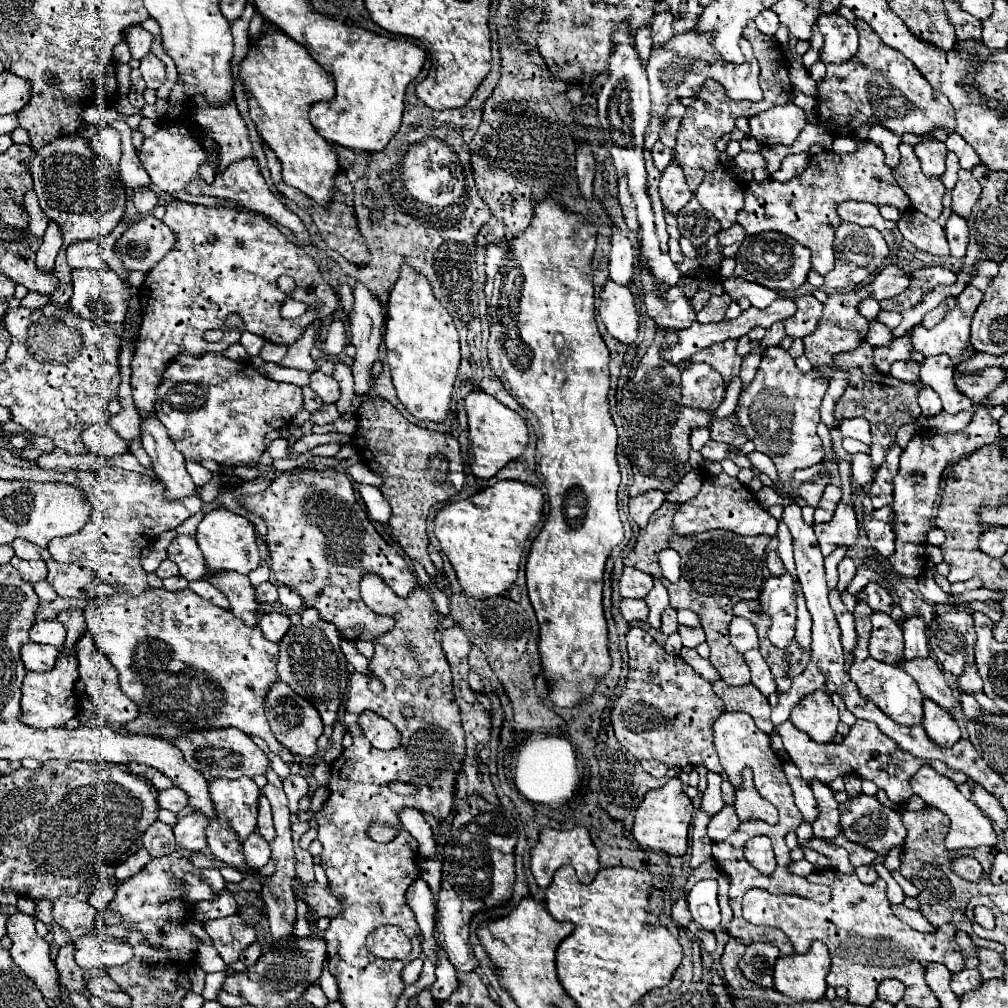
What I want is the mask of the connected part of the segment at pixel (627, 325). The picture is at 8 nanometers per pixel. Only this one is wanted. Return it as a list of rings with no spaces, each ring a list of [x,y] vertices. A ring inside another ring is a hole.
[[[608,278],[600,292],[600,318],[616,340],[624,344],[632,344],[636,340],[638,312],[628,286],[616,284]]]

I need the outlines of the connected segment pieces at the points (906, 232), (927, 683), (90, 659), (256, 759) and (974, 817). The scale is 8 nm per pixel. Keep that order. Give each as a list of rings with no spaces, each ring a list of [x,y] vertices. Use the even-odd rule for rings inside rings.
[[[910,208],[898,220],[898,230],[916,248],[936,254],[936,256],[948,256],[950,252],[948,252],[948,242],[944,236],[944,226],[946,226],[946,220],[950,218],[950,214],[952,214],[952,210],[946,208],[940,214],[940,218],[932,220],[926,214]]]
[[[916,658],[902,662],[900,668],[904,668],[918,684],[920,692],[934,700],[938,706],[942,706],[946,712],[954,714],[960,710],[960,692],[952,688],[948,676],[938,668],[938,664],[932,658]]]
[[[84,632],[80,636],[80,642],[76,642],[76,658],[78,658],[78,670],[80,670],[80,680],[86,684],[86,692],[88,696],[92,698],[94,702],[94,712],[106,720],[112,728],[122,728],[126,722],[134,720],[138,716],[138,706],[128,698],[124,696],[122,688],[120,688],[120,682],[118,682],[118,672],[112,668],[110,660],[94,646],[94,640],[92,640],[92,634],[90,632]]]
[[[226,728],[226,730],[210,730],[210,732],[192,732],[192,734],[184,734],[176,740],[170,740],[172,744],[176,744],[182,752],[184,758],[188,758],[188,764],[192,764],[192,768],[200,770],[204,774],[206,780],[212,778],[240,778],[240,776],[264,776],[268,766],[270,766],[270,758],[252,742],[252,738],[236,728]]]
[[[922,766],[922,768],[912,776],[910,786],[912,786],[914,794],[918,794],[928,806],[934,806],[934,808],[938,808],[940,812],[948,814],[948,818],[950,818],[950,832],[948,832],[948,836],[946,836],[946,848],[948,848],[948,850],[978,848],[978,846],[990,846],[990,848],[994,848],[994,846],[998,844],[998,836],[996,836],[996,830],[994,830],[992,822],[984,816],[984,812],[982,812],[972,800],[966,800],[966,798],[960,794],[958,786],[956,786],[950,778],[938,774],[938,772],[932,770],[930,766]]]

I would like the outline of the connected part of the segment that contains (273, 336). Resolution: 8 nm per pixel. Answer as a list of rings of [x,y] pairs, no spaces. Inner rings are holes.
[[[172,200],[166,204],[164,224],[174,232],[176,244],[174,248],[148,272],[144,284],[140,286],[140,310],[142,310],[142,326],[138,344],[132,358],[132,396],[140,420],[146,422],[152,418],[156,408],[156,388],[162,380],[166,366],[180,354],[188,352],[192,356],[200,356],[204,352],[224,352],[228,346],[236,344],[242,336],[238,328],[224,328],[228,316],[238,314],[242,318],[244,328],[252,334],[258,334],[274,344],[292,344],[304,328],[316,318],[330,318],[338,308],[338,292],[330,284],[322,280],[322,274],[316,262],[306,254],[302,246],[290,242],[276,226],[272,226],[264,216],[254,212],[238,212],[232,208],[208,208],[200,204],[190,204],[182,200]],[[280,276],[290,276],[296,282],[296,292],[292,292],[294,300],[308,304],[308,310],[294,318],[286,320],[280,316],[280,306],[286,294],[278,288],[276,280]],[[224,328],[224,338],[220,342],[206,342],[204,332]]]

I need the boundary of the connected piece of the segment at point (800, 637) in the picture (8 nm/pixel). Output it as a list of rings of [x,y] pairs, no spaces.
[[[796,584],[796,604],[798,604],[798,622],[796,622],[796,642],[798,646],[808,652],[810,650],[810,626],[812,626],[812,618],[810,612],[806,608],[804,602],[804,594],[800,584]]]

